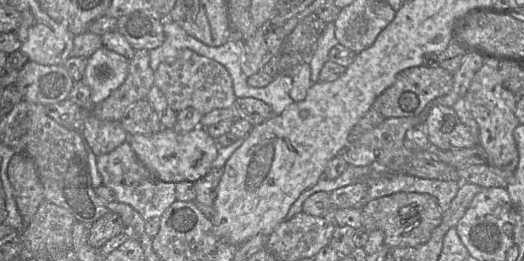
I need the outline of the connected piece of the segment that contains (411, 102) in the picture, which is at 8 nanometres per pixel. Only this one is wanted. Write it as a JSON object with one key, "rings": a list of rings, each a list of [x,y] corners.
{"rings":[[[434,63],[408,68],[400,72],[395,82],[376,98],[372,109],[385,119],[414,117],[421,114],[432,101],[446,95],[452,85],[453,74]]]}

